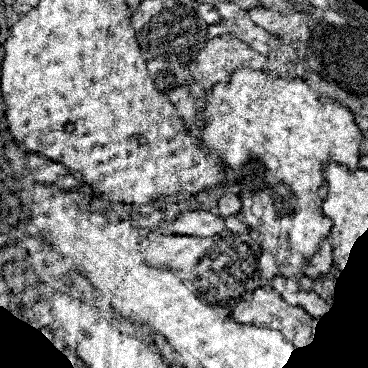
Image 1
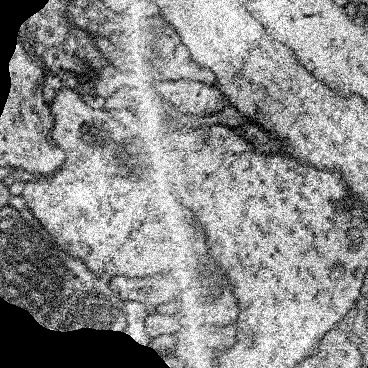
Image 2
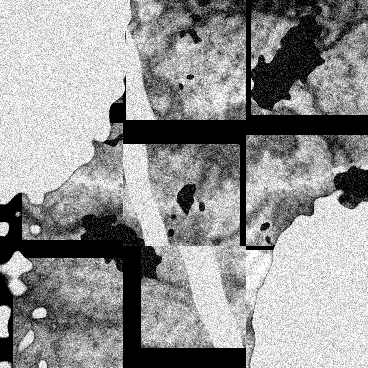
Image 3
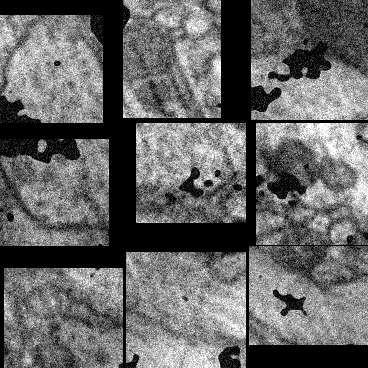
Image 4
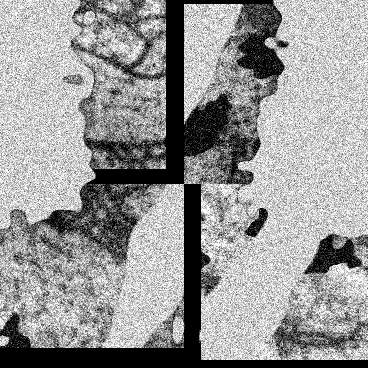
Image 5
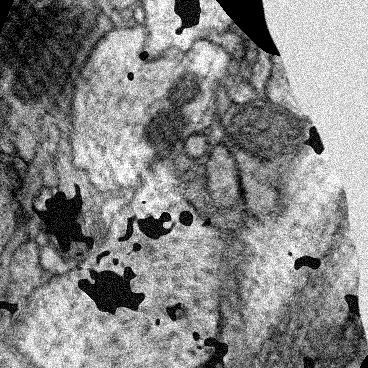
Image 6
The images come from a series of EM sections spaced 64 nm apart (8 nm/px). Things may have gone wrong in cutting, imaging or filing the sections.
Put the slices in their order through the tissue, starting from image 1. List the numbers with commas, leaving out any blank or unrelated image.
1, 6, 4, 3, 2, 5

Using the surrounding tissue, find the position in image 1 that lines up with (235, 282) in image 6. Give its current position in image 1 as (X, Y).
(85, 192)

